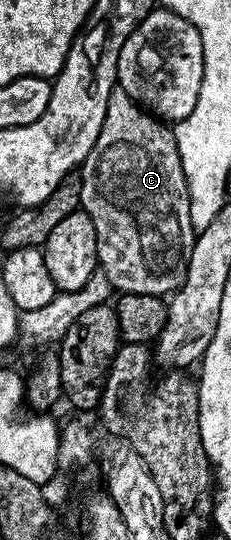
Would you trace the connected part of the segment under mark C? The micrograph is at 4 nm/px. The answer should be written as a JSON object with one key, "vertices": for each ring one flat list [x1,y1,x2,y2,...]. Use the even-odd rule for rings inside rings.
{"vertices":[[116,88,109,96,105,124,101,124,97,144,93,144,77,177,81,184,79,205,93,224,101,274,119,289,120,295,174,294,187,275,197,233,191,227,189,188,181,168,174,129,138,106,125,91]]}

